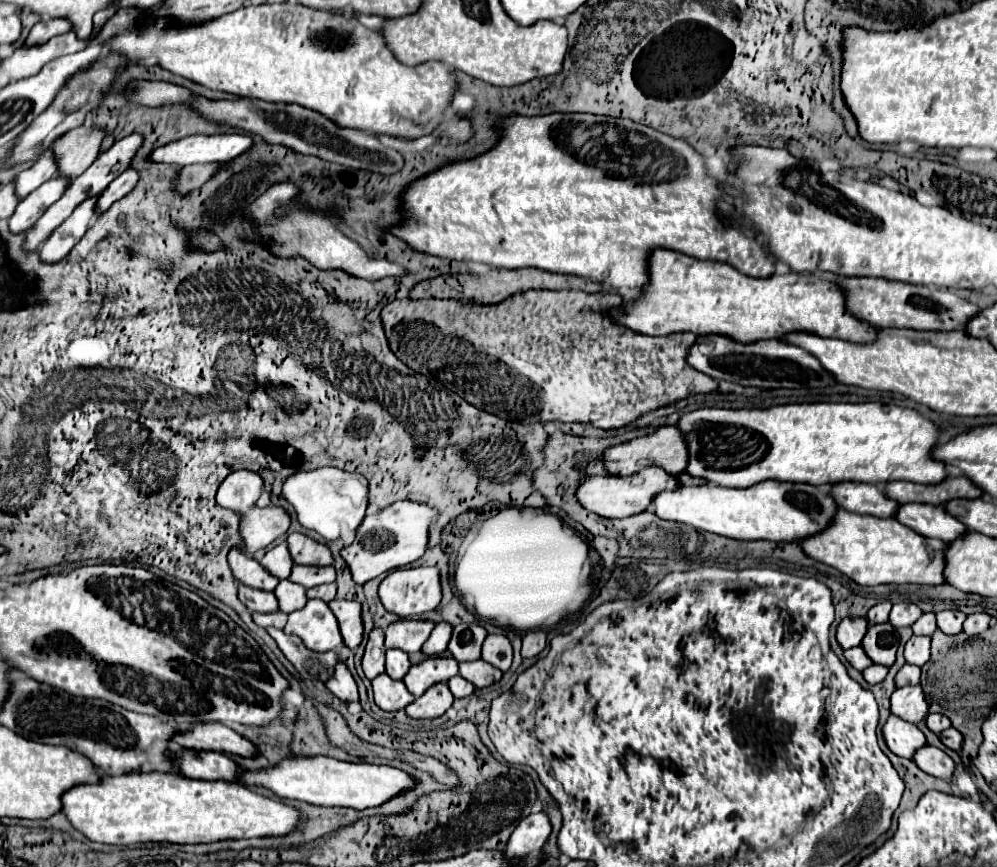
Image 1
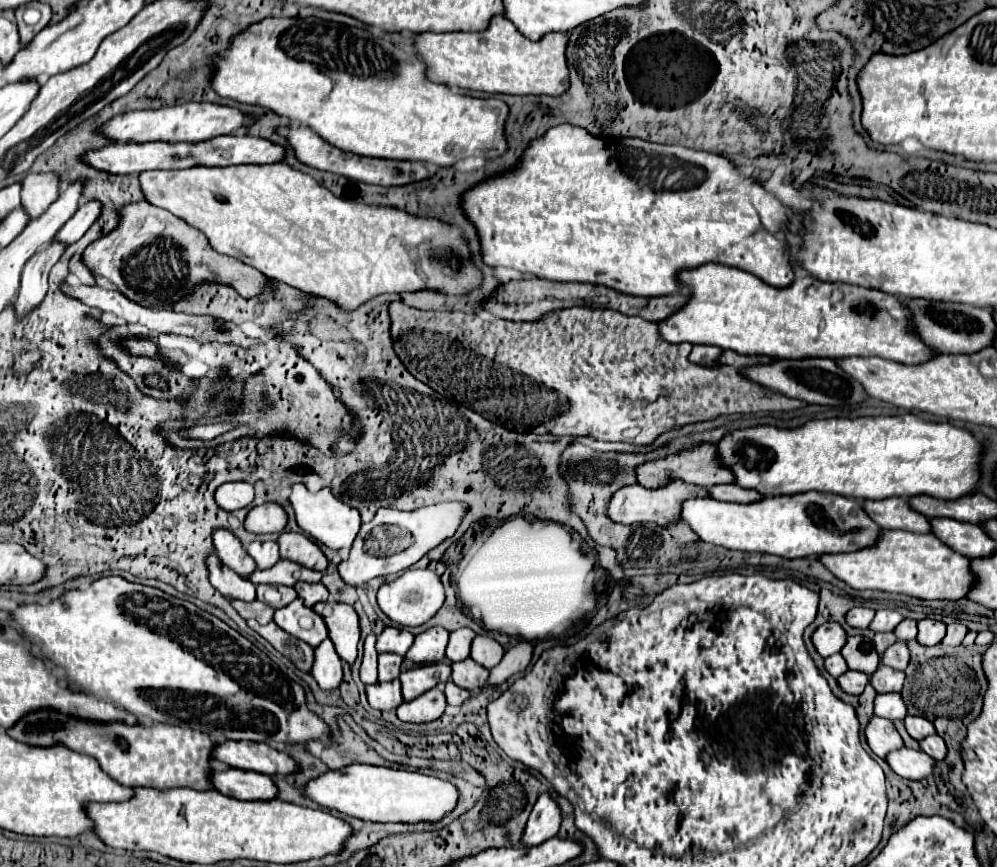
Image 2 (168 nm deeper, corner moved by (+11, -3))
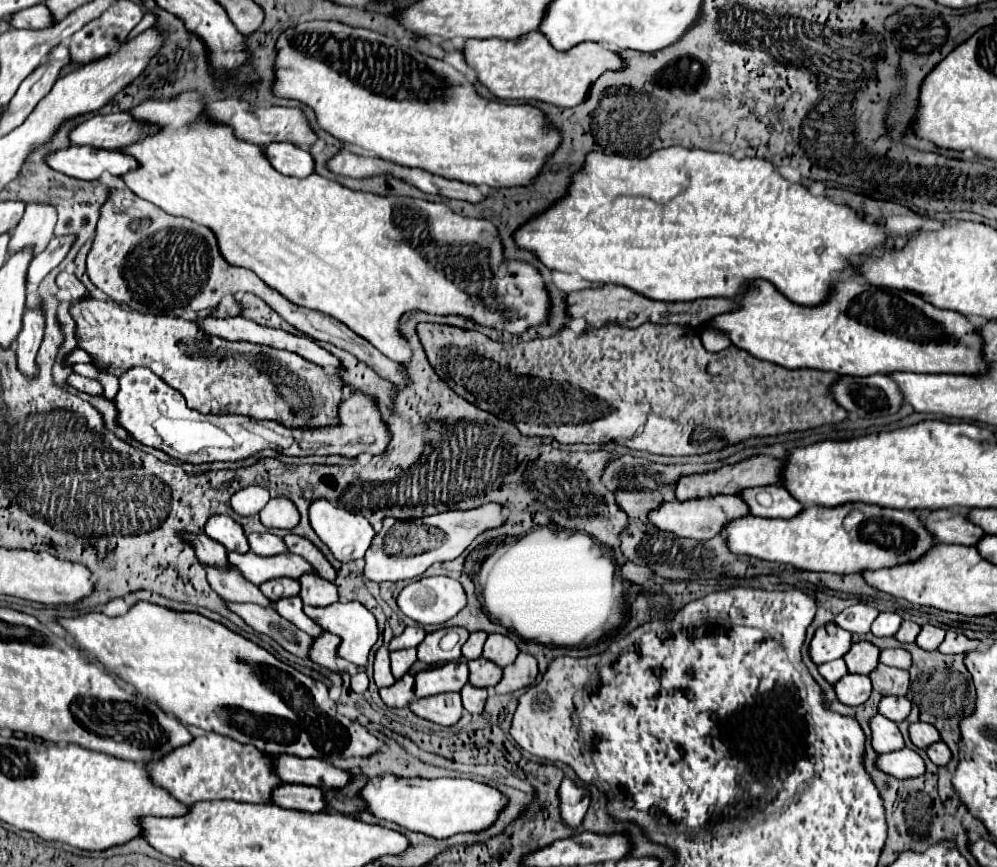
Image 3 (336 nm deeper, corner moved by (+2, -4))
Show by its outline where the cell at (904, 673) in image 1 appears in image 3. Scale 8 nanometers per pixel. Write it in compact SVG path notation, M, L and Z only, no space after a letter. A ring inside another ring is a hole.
M879 663L869 677L871 677L873 689L881 693L883 697L885 695L905 695L909 689L909 673L903 669L895 669L895 667L887 667Z

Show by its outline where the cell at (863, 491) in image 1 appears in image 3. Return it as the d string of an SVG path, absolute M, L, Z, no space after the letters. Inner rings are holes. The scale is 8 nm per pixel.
M949 507L937 511L917 511L925 529L941 543L957 543L957 545L975 545L981 539L981 527L973 525L967 519L967 511L963 507Z

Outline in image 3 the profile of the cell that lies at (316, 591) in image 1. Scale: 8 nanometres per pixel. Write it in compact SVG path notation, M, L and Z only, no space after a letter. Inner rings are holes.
M303 575L299 583L301 583L299 597L303 599L305 605L325 607L337 601L337 587L319 575Z

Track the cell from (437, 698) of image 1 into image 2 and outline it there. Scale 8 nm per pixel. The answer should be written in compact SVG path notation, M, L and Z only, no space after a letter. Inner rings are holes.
M432 688L418 696L416 700L402 702L402 706L396 710L398 718L402 722L434 722L444 714L446 698L440 688Z

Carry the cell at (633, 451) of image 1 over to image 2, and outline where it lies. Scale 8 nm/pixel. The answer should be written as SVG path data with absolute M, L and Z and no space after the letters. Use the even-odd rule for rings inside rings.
M700 444L698 448L688 450L688 452L666 456L666 458L656 460L656 462L646 462L646 464L636 468L636 474L638 474L638 482L644 488L660 488L660 486L666 486L674 478L678 478L682 482L688 482L688 484L706 486L706 488L714 486L714 484L732 484L734 482L732 470L728 470L726 466L720 466L718 448L714 444Z

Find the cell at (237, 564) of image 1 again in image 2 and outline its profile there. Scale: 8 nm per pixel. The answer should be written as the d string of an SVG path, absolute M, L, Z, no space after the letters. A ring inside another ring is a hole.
M226 528L214 530L212 542L214 542L214 550L216 550L218 558L228 568L232 568L236 574L240 574L242 578L246 578L248 574L252 574L256 570L256 564L252 562L248 552L242 548L240 540L230 530L226 530Z

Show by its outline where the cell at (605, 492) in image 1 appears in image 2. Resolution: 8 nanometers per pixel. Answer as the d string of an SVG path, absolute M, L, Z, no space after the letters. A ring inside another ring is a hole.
M670 482L668 486L660 488L660 490L648 490L640 484L628 486L628 488L620 488L608 506L608 518L620 524L634 524L634 522L654 522L658 526L670 526L674 522L680 522L680 506L682 502L686 502L688 498L706 498L708 488L702 486L694 486L694 484L686 484L686 482Z

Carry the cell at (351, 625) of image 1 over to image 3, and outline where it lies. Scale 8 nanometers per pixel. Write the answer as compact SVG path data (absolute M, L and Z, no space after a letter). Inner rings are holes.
M351 601L351 603L333 603L333 605L327 605L327 607L311 607L311 605L305 605L303 611L317 623L321 625L325 631L329 633L335 633L341 637L341 647L339 647L339 657L359 665L359 667L365 667L367 663L367 655L371 651L371 647L375 645L377 637L379 637L379 631L377 631L377 623L375 623L375 617L357 601Z

